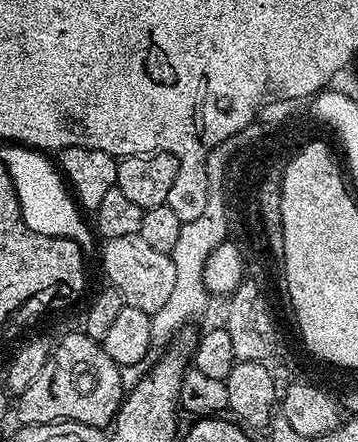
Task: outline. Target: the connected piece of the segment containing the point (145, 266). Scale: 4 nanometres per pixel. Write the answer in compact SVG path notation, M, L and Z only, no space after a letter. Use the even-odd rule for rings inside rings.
M123 235L122 237L111 237L104 242L105 250L101 253L101 265L105 268L105 277L110 286L123 295L125 304L131 307L139 307L139 311L152 315L159 311L163 303L171 296L175 284L175 264L172 262L170 254L163 251L155 251L155 247L149 244L137 235Z

